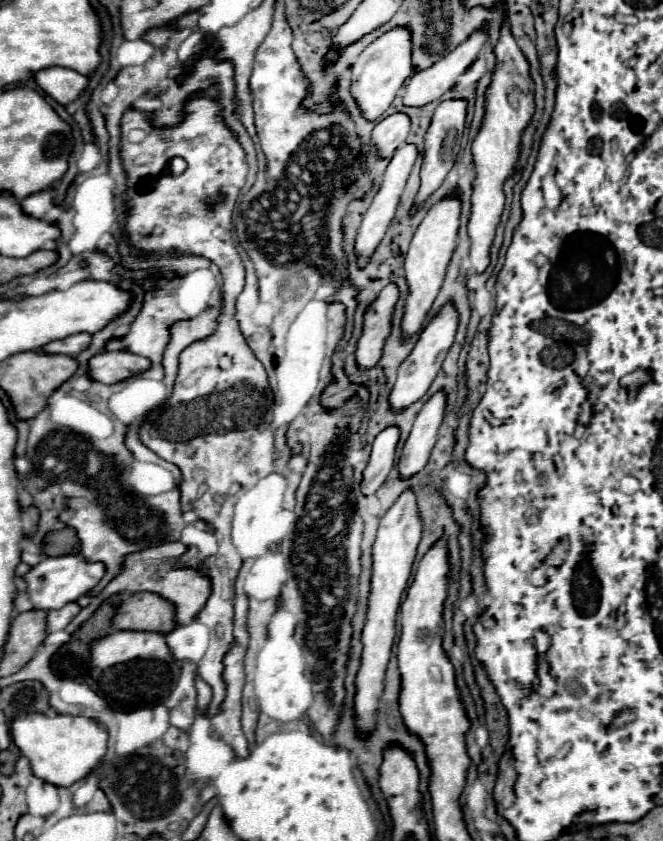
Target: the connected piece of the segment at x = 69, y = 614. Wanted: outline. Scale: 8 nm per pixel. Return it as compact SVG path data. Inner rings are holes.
M65 604L65 606L59 608L59 610L47 612L47 634L55 632L55 630L67 628L67 624L71 622L71 618L73 618L77 612L79 612L79 606L77 606L77 604Z

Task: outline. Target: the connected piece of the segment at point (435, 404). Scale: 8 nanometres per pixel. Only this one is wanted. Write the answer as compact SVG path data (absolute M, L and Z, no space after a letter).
M437 392L435 396L431 396L425 402L421 412L417 414L413 430L403 446L403 452L401 452L401 458L397 464L401 480L415 476L417 472L421 472L427 466L429 454L431 454L435 440L437 440L437 430L443 422L445 402L447 402L445 394Z

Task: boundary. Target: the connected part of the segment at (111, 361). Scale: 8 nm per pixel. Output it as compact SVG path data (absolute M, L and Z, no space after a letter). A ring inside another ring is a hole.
M101 352L89 360L89 378L101 384L121 382L149 368L149 360L131 352Z

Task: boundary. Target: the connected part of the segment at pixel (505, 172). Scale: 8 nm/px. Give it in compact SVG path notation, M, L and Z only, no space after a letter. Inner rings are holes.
M509 18L503 20L499 42L493 48L495 52L495 70L491 76L491 84L485 92L485 118L477 132L477 136L471 142L473 152L473 194L471 194L471 216L467 222L469 236L471 236L471 270L483 272L489 266L489 246L493 242L495 228L501 220L505 194L503 194L503 182L513 174L517 156L519 156L519 140L523 128L529 124L535 104L533 104L533 82L529 78L529 64L519 50L513 34Z

